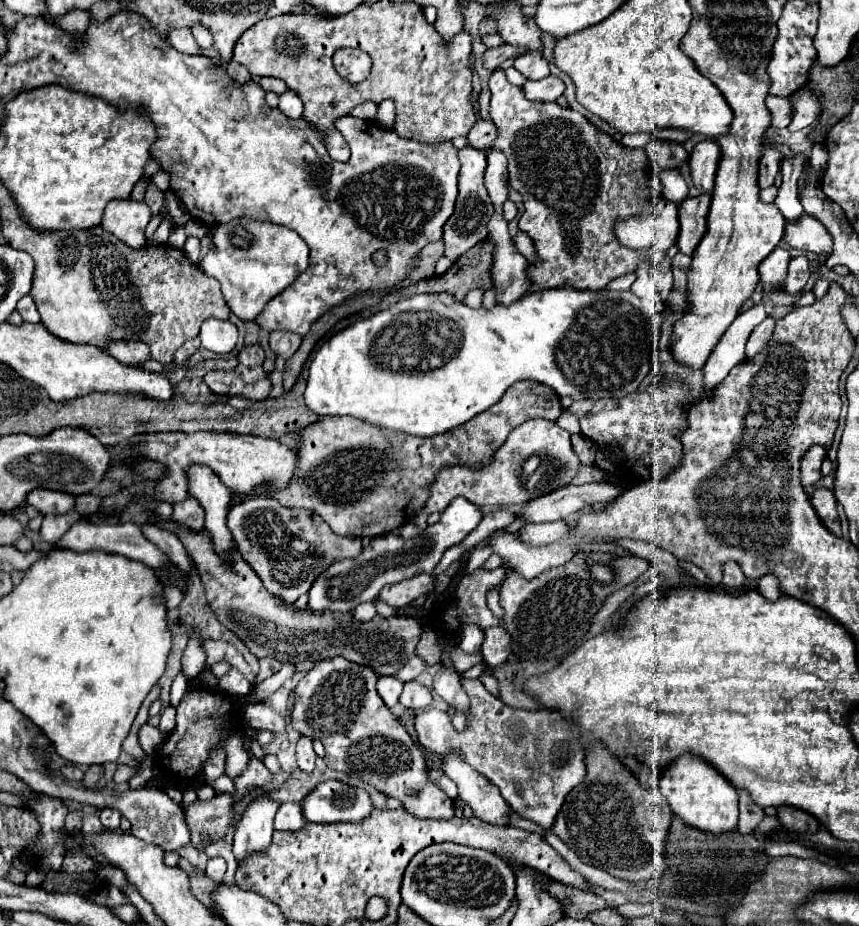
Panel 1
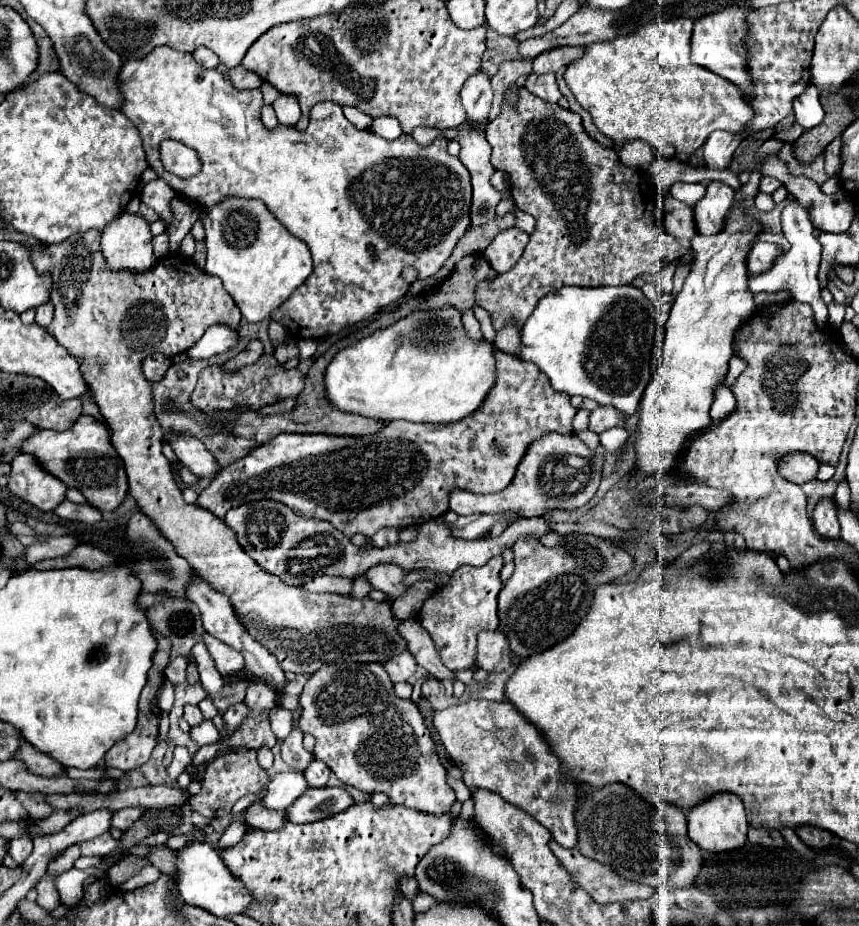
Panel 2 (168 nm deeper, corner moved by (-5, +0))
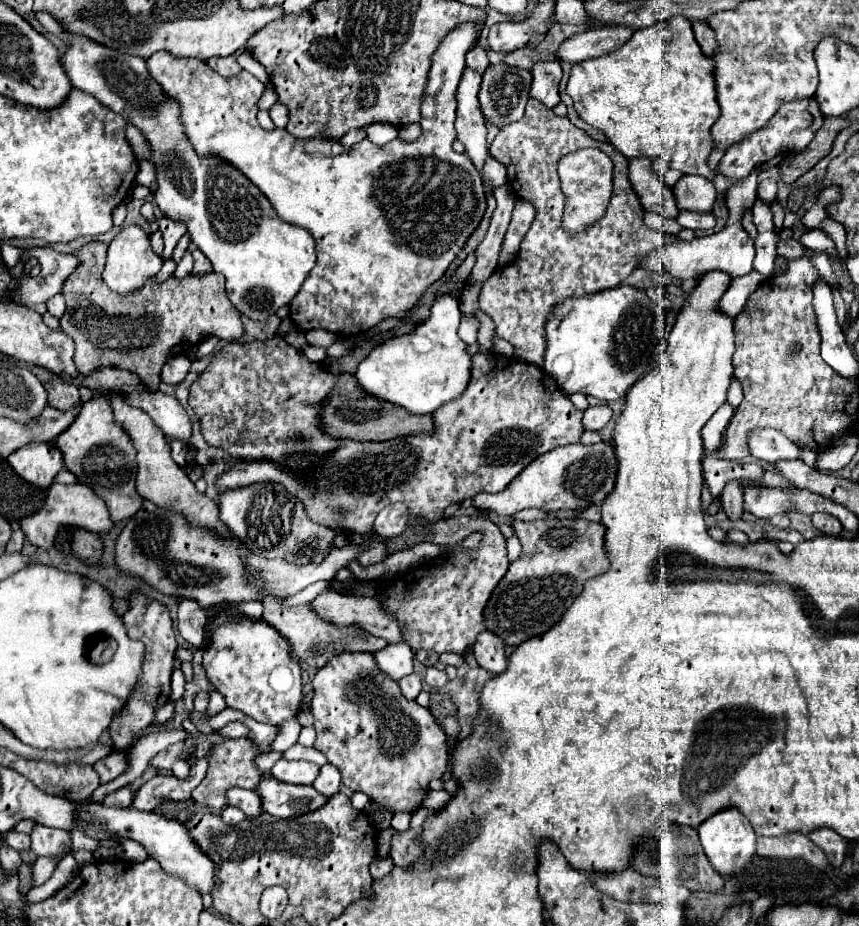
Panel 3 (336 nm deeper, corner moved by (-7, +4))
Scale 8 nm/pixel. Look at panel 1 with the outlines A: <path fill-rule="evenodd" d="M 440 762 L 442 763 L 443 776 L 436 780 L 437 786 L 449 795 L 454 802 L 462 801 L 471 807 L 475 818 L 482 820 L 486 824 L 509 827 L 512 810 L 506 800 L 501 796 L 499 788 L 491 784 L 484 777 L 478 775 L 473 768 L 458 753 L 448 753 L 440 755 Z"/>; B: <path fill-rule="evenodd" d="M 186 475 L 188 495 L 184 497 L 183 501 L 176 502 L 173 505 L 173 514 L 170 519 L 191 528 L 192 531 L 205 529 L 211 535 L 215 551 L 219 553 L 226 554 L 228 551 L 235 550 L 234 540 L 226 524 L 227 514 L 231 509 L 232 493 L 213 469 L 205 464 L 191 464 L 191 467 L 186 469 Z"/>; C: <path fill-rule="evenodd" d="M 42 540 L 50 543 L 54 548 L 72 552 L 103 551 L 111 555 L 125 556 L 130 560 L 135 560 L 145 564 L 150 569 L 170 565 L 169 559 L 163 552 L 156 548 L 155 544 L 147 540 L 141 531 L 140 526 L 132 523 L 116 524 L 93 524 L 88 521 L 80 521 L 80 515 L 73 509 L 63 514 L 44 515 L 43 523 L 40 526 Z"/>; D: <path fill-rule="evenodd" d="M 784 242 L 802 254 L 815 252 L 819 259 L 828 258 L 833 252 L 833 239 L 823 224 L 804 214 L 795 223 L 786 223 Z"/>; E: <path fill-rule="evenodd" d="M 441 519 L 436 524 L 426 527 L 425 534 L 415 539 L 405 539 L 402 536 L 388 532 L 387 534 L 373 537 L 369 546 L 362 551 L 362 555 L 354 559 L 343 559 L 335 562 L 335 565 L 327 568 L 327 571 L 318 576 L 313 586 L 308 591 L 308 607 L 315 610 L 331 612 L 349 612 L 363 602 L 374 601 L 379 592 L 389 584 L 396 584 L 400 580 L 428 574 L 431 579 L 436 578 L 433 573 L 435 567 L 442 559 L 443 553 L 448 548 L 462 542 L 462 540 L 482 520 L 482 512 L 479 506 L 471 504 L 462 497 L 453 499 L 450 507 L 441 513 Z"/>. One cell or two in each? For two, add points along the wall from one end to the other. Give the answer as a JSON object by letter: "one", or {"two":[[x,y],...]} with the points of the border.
{"A":{"two":[[443,774],[456,786],[457,798],[459,800]]},"B":{"two":[[188,495],[192,495],[204,509],[204,528]]},"C":{"two":[[79,521],[75,522],[65,531],[54,542],[54,545]]},"D":"one","E":"one"}

